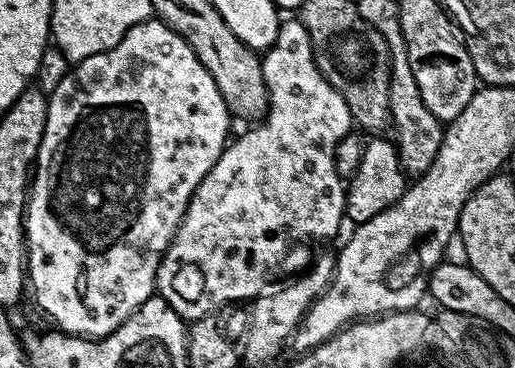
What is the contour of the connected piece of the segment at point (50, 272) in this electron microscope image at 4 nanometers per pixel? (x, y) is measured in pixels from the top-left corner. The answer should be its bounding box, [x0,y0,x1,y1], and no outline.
[25,20,233,338]

